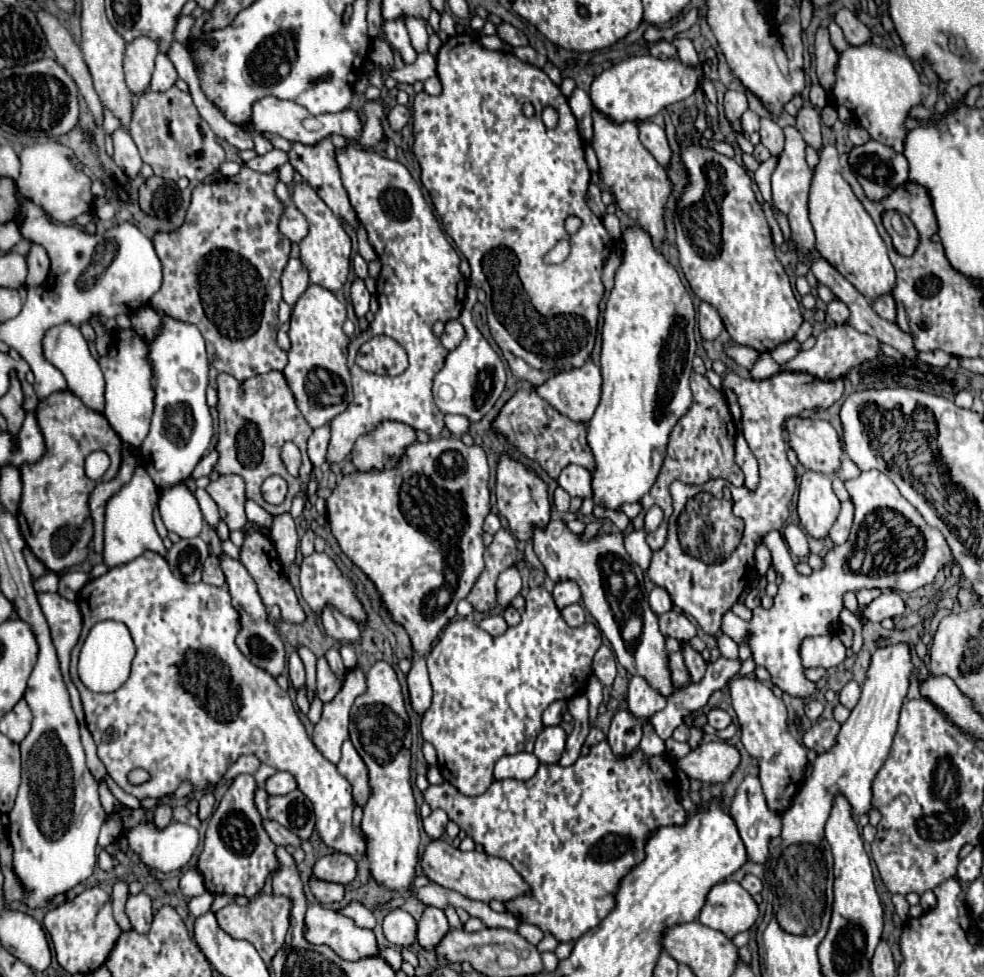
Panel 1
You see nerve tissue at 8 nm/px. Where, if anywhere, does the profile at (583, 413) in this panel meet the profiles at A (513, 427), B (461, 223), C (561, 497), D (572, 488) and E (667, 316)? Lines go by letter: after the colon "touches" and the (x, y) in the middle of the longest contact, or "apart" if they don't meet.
A: touches (556, 408)
B: touches (565, 370)
C: apart
D: apart
E: touches (599, 396)

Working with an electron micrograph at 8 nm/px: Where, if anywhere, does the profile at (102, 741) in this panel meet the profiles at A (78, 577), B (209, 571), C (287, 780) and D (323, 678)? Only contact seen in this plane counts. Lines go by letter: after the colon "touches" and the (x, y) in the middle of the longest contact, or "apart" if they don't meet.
A: touches (81, 588)
B: touches (212, 584)
C: touches (290, 774)
D: apart

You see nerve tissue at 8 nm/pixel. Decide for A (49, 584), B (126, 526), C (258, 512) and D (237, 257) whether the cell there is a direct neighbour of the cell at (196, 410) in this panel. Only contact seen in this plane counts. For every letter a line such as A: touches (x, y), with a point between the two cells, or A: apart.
A: apart
B: touches (149, 474)
C: apart
D: touches (198, 330)

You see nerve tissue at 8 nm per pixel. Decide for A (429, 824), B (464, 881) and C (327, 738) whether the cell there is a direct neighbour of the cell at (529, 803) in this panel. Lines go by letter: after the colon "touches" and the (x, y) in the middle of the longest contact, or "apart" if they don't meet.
A: touches (444, 812)
B: touches (514, 870)
C: apart

